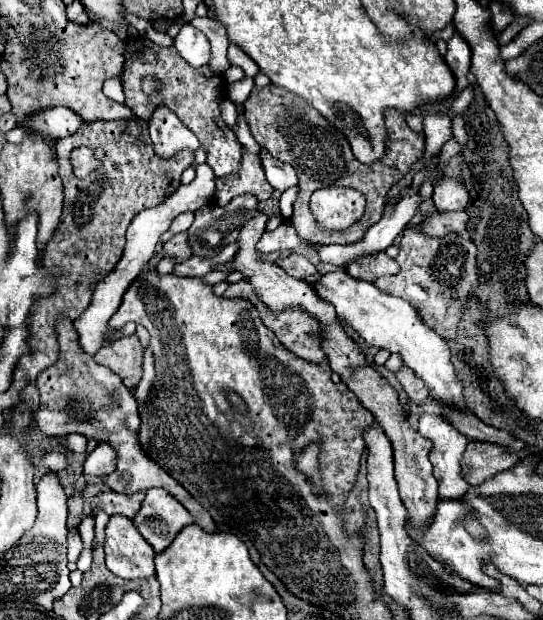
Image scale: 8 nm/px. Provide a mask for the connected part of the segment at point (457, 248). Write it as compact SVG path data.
M406 228L400 240L400 254L396 258L400 272L394 276L382 276L374 282L386 294L396 294L408 300L420 314L422 322L436 330L442 338L454 338L458 318L466 308L466 298L478 286L476 270L476 246L468 236L446 234L444 238L426 238Z

